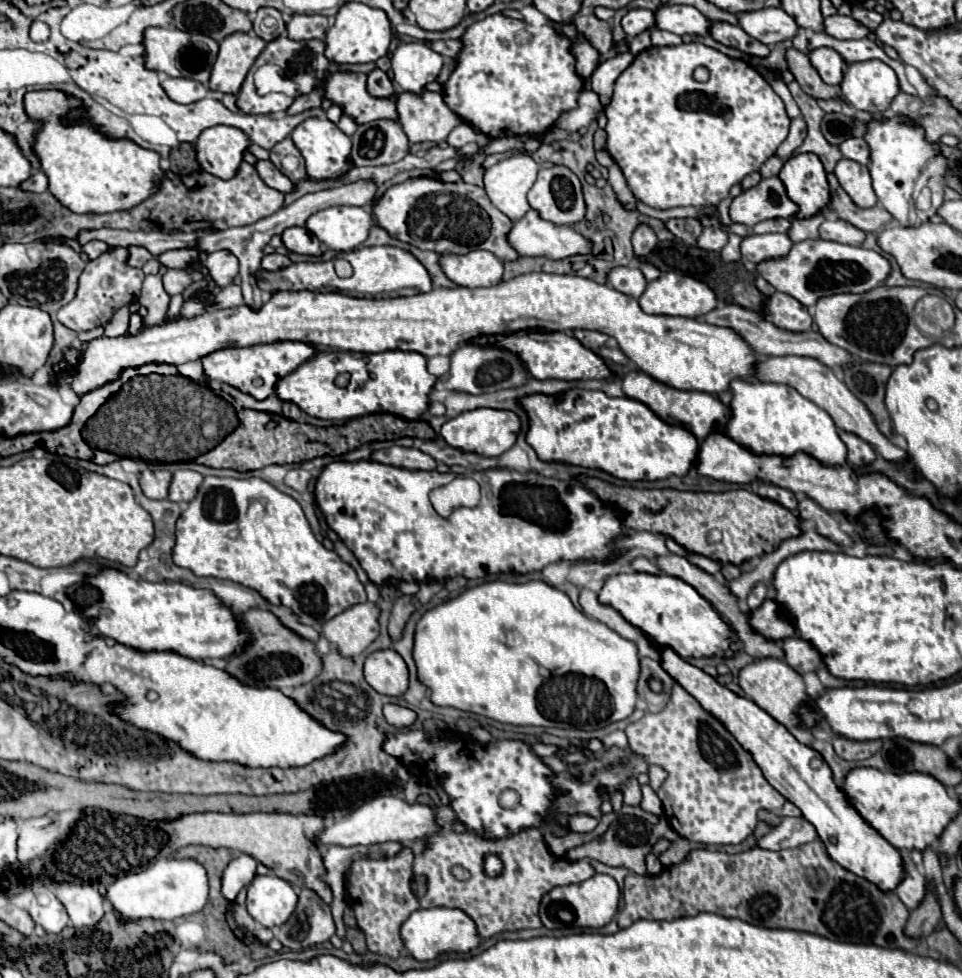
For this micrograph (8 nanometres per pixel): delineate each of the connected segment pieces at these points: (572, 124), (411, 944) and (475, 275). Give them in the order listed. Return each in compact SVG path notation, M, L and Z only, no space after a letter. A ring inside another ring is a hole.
M584 91L578 99L578 107L572 109L570 113L564 113L558 121L556 121L556 127L568 131L568 133L574 133L578 131L580 127L588 127L594 119L598 119L598 115L602 115L604 107L600 103L600 97L598 93L594 91Z
M432 907L432 909L418 909L414 911L402 925L402 941L408 953L418 961L430 961L444 951L458 951L466 953L474 949L482 937L476 931L476 923L470 915L456 907Z
M474 249L464 255L440 255L440 267L448 279L462 287L490 287L502 281L502 261L484 249Z

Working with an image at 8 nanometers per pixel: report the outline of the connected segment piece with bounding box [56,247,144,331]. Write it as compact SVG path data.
M110 247L100 257L86 263L80 279L78 279L78 291L70 303L66 303L58 311L58 321L74 331L88 331L98 325L106 325L112 315L140 297L140 287L144 281L142 269L128 265L128 249L126 247Z

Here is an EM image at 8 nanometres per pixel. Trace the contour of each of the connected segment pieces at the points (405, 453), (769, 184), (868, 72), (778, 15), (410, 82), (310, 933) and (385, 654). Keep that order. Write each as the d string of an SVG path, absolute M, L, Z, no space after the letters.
M390 447L390 449L380 449L372 453L374 461L386 463L386 465L396 465L396 467L406 467L406 469L424 469L432 471L436 469L436 461L422 453L416 447Z
M778 177L762 179L756 187L742 191L730 203L730 219L742 225L756 225L766 219L790 219L798 207L786 197L786 189Z
M878 59L848 63L840 83L842 99L872 115L882 113L898 91L900 85L896 73Z
M780 7L744 11L744 13L738 13L736 17L738 17L738 25L748 35L762 41L764 45L776 45L784 39L792 39L798 29L796 21Z
M422 41L400 43L392 53L392 71L398 91L422 93L426 83L436 81L444 65L442 55L432 51Z
M296 887L296 893L298 905L290 919L278 929L280 943L292 951L324 943L336 933L330 905L306 887Z
M394 649L368 655L364 677L382 695L402 695L408 689L408 667Z

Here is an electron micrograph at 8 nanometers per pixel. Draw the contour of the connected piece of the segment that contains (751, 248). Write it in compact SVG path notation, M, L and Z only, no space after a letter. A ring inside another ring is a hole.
M766 233L766 235L748 235L742 239L740 251L742 257L758 263L770 257L784 257L792 247L792 241L786 233Z

